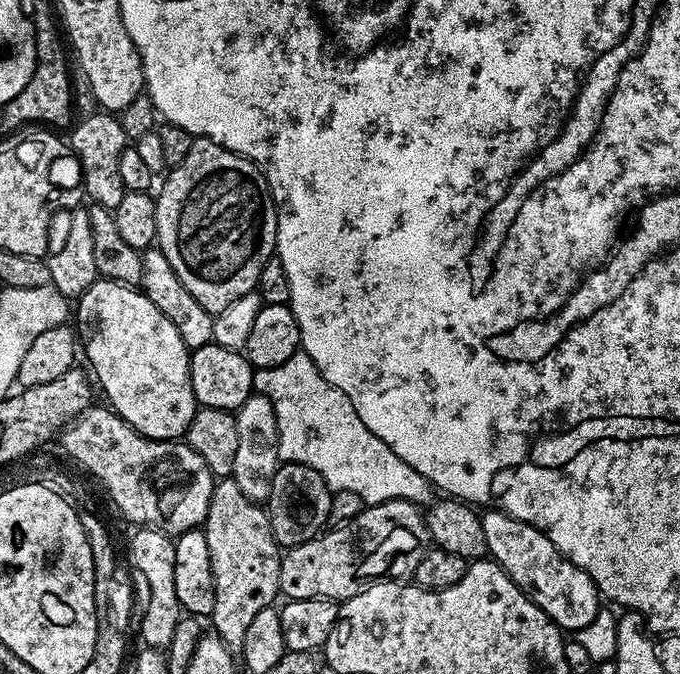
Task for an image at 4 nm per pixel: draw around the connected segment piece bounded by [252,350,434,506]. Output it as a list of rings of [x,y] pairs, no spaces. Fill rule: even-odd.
[[[303,350],[286,358],[282,366],[255,369],[252,386],[259,395],[270,398],[270,406],[274,406],[281,461],[318,470],[333,492],[350,490],[350,494],[358,494],[366,506],[391,500],[408,500],[424,506],[433,499],[429,480],[422,478],[414,466],[406,466],[378,434],[366,430],[366,422],[362,422],[358,410],[350,406],[350,398],[346,398],[338,386],[330,386],[330,382],[322,378],[318,366],[314,366]]]

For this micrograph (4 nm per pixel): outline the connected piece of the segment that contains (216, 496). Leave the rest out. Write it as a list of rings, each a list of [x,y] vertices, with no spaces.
[[[230,478],[213,483],[202,531],[206,534],[206,546],[210,546],[210,566],[214,566],[216,601],[210,617],[211,631],[219,636],[233,658],[240,658],[250,621],[258,610],[273,607],[272,599],[280,592],[282,549],[272,533],[267,511],[257,501],[246,498],[238,482]]]

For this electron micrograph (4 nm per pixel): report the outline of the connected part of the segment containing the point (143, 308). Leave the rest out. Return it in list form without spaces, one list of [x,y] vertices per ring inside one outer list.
[[[98,278],[75,301],[74,328],[82,345],[83,359],[84,356],[88,359],[87,367],[99,391],[100,388],[104,391],[109,400],[105,401],[112,411],[151,440],[180,440],[187,433],[198,407],[190,386],[190,349],[182,342],[178,330],[174,330],[170,318],[166,318],[166,314],[162,314],[139,287]]]

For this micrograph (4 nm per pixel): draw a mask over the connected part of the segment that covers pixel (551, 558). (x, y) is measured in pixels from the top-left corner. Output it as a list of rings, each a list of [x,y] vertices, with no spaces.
[[[488,510],[481,515],[482,534],[486,534],[486,546],[488,556],[495,560],[498,566],[534,602],[534,606],[541,608],[556,627],[568,634],[575,634],[599,614],[602,609],[602,597],[596,589],[596,583],[574,562],[566,559],[534,526],[530,526],[521,520],[515,520],[507,516],[505,512]]]

